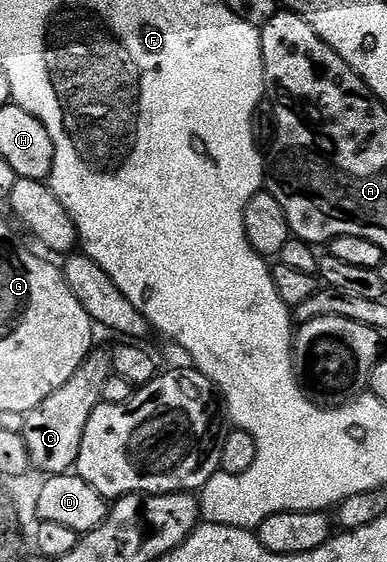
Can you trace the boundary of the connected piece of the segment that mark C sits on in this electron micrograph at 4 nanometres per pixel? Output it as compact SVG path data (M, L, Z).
M93 349L86 361L62 385L62 389L54 389L42 405L23 416L22 434L29 464L41 471L41 476L66 475L75 468L78 461L78 449L82 445L82 433L86 433L86 421L90 421L90 413L102 402L102 389L108 376L112 374L112 357L106 350Z

